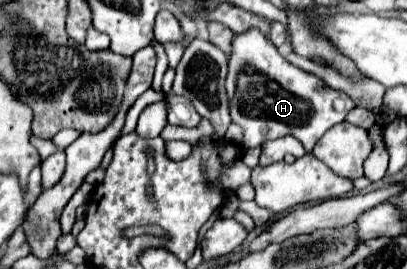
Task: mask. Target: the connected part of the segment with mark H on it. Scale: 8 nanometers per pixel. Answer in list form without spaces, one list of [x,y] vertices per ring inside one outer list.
[[[249,28],[233,36],[231,42],[231,54],[229,54],[229,72],[225,78],[225,88],[227,88],[227,98],[229,98],[229,112],[231,112],[231,122],[243,128],[243,146],[245,148],[257,148],[265,140],[271,138],[281,138],[285,134],[293,134],[307,150],[307,154],[313,152],[313,146],[317,140],[335,124],[343,122],[347,112],[355,108],[355,100],[331,86],[327,86],[323,80],[319,80],[315,74],[307,74],[301,68],[293,66],[287,62],[277,46],[259,30],[259,28]]]

